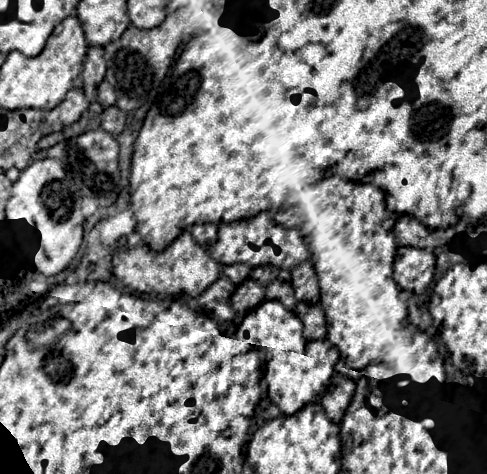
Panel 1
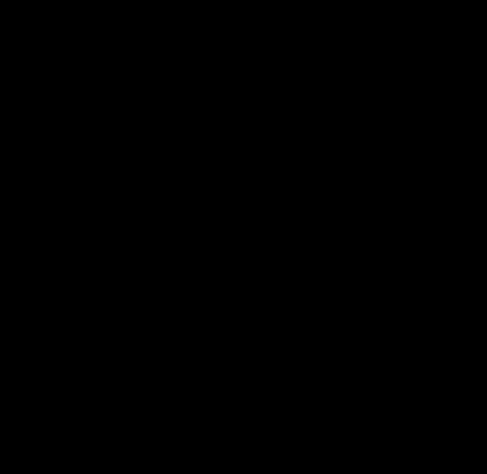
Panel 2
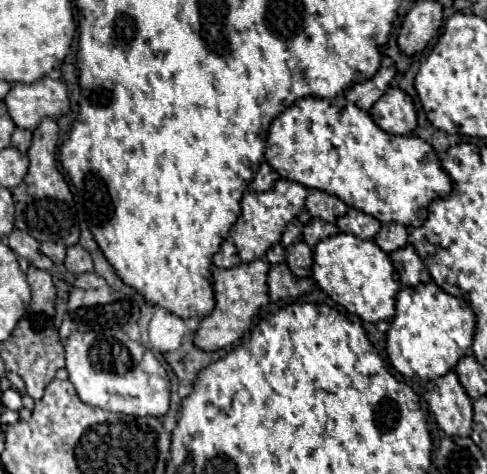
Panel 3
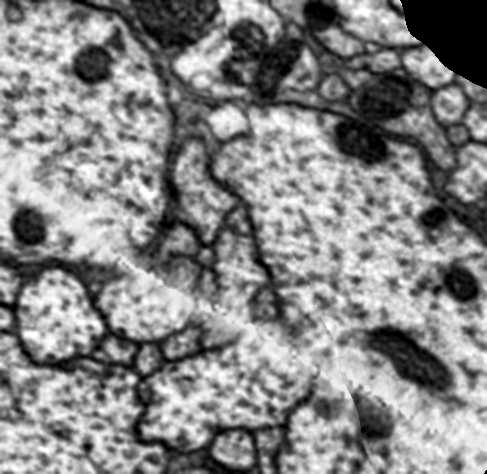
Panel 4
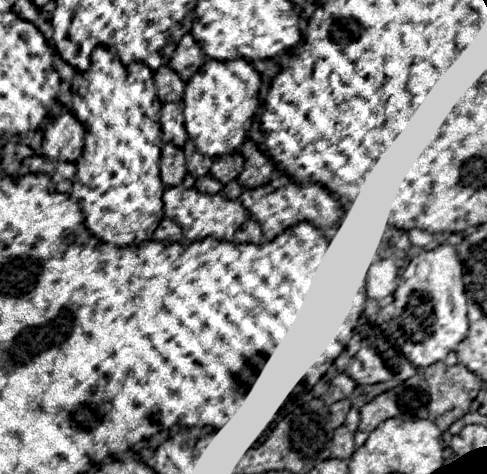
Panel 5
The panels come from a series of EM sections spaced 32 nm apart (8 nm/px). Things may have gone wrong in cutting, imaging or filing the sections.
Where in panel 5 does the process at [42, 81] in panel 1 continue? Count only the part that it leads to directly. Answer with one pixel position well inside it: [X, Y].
[414, 447]

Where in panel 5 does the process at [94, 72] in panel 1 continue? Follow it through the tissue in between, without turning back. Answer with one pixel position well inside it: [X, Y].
[343, 447]

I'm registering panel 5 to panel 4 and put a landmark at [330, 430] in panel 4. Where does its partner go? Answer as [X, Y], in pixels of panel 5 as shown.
[46, 235]

